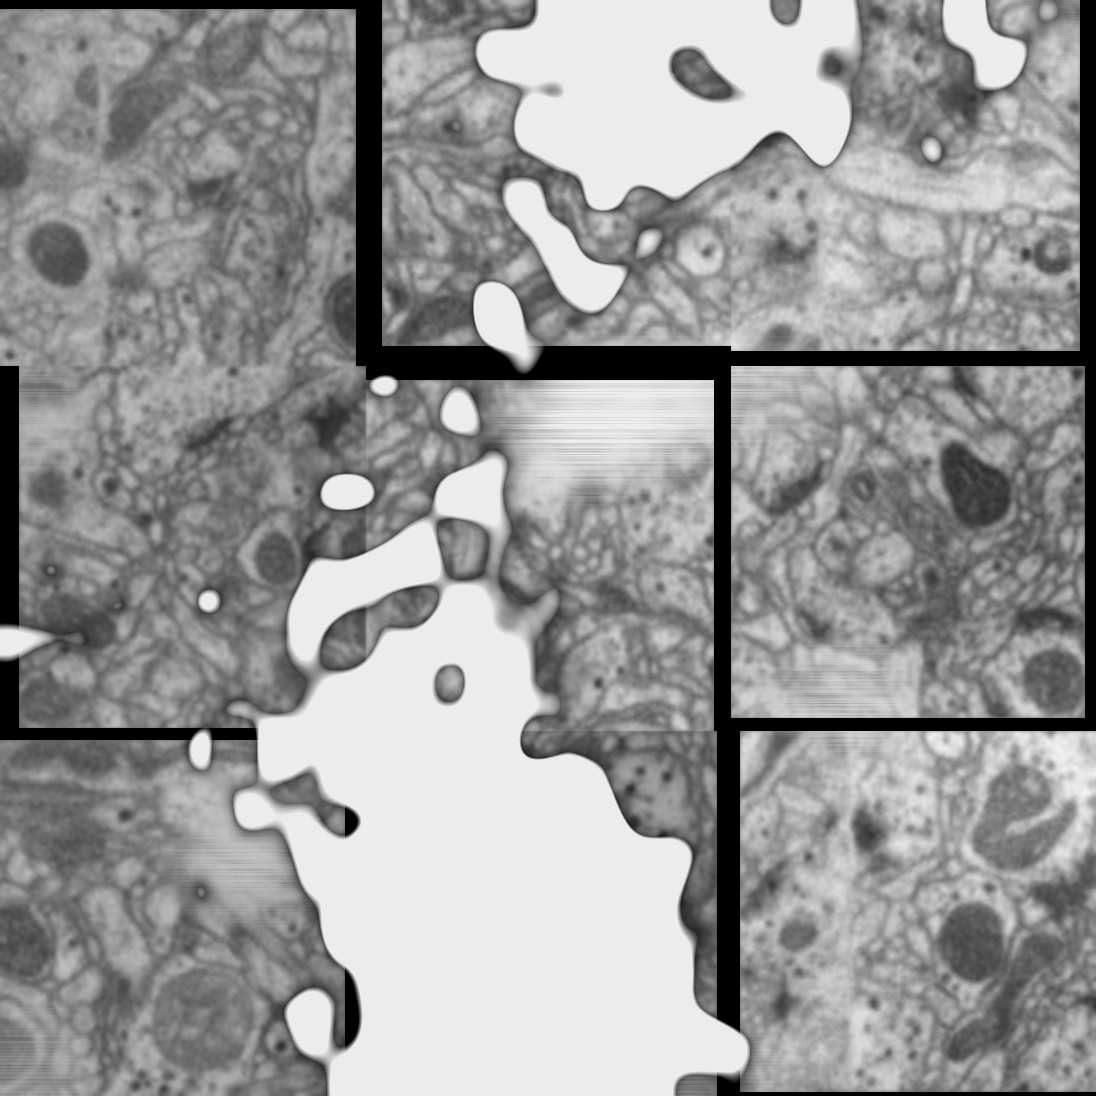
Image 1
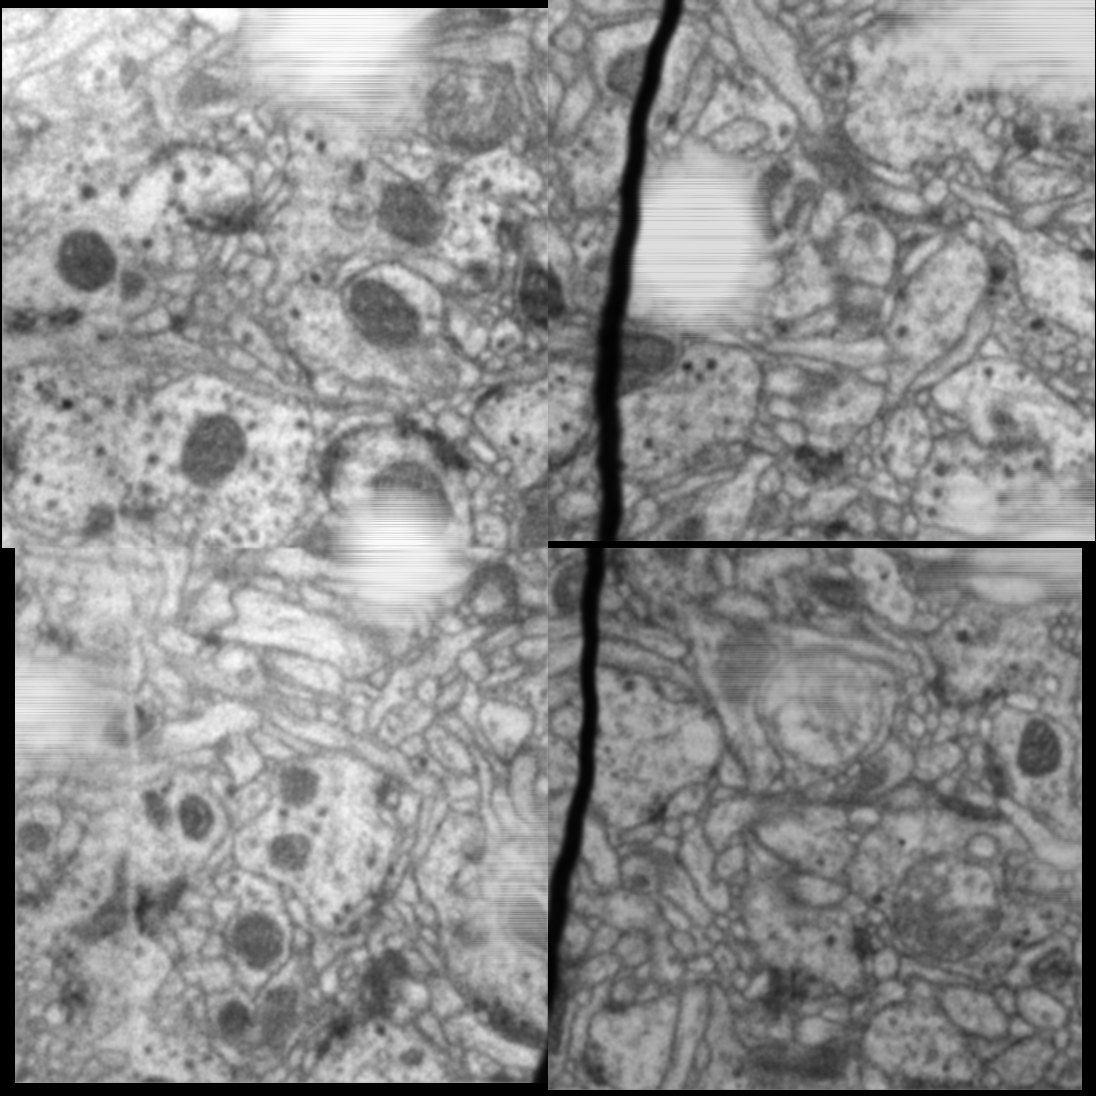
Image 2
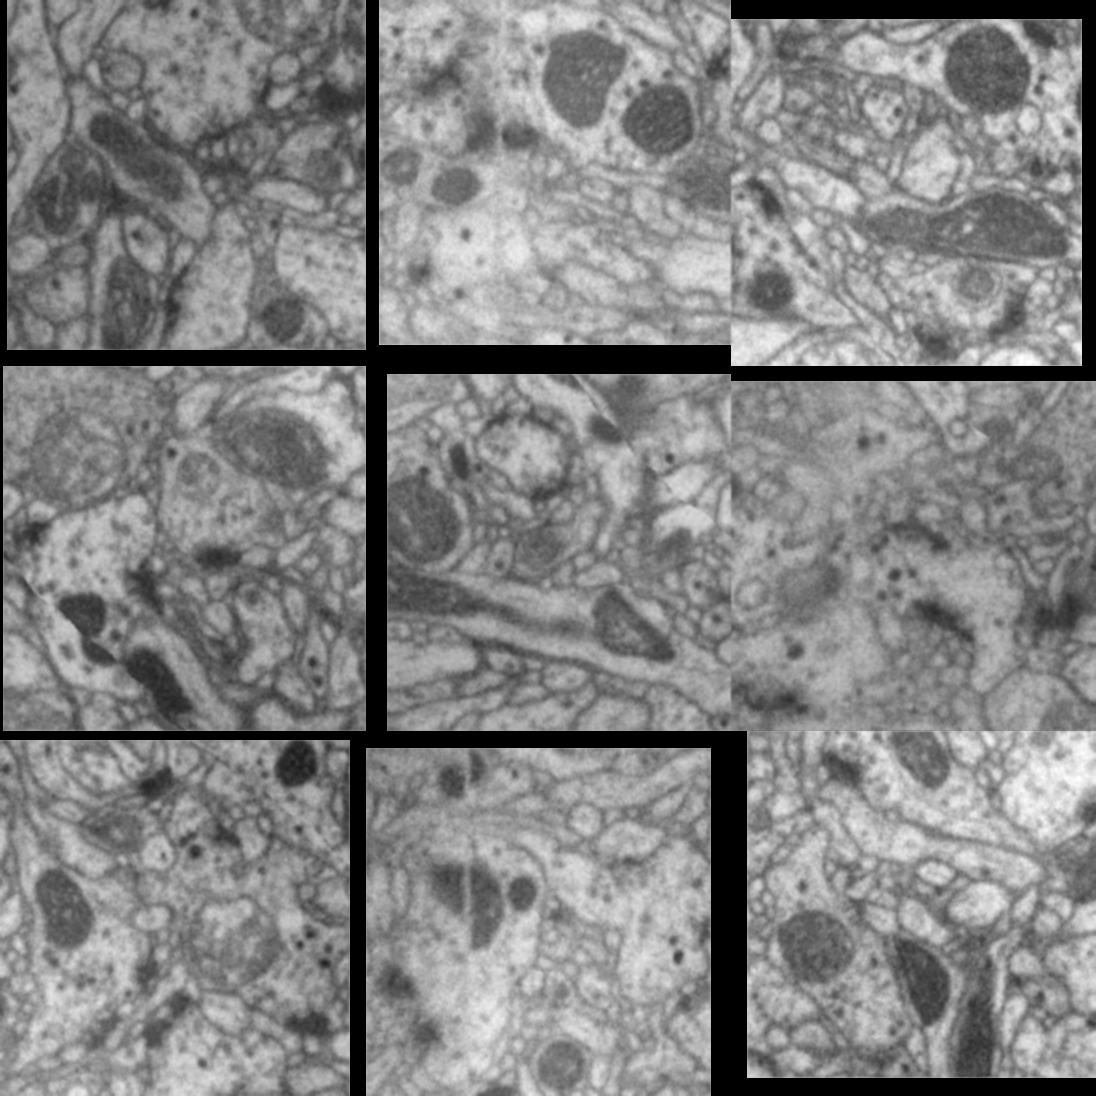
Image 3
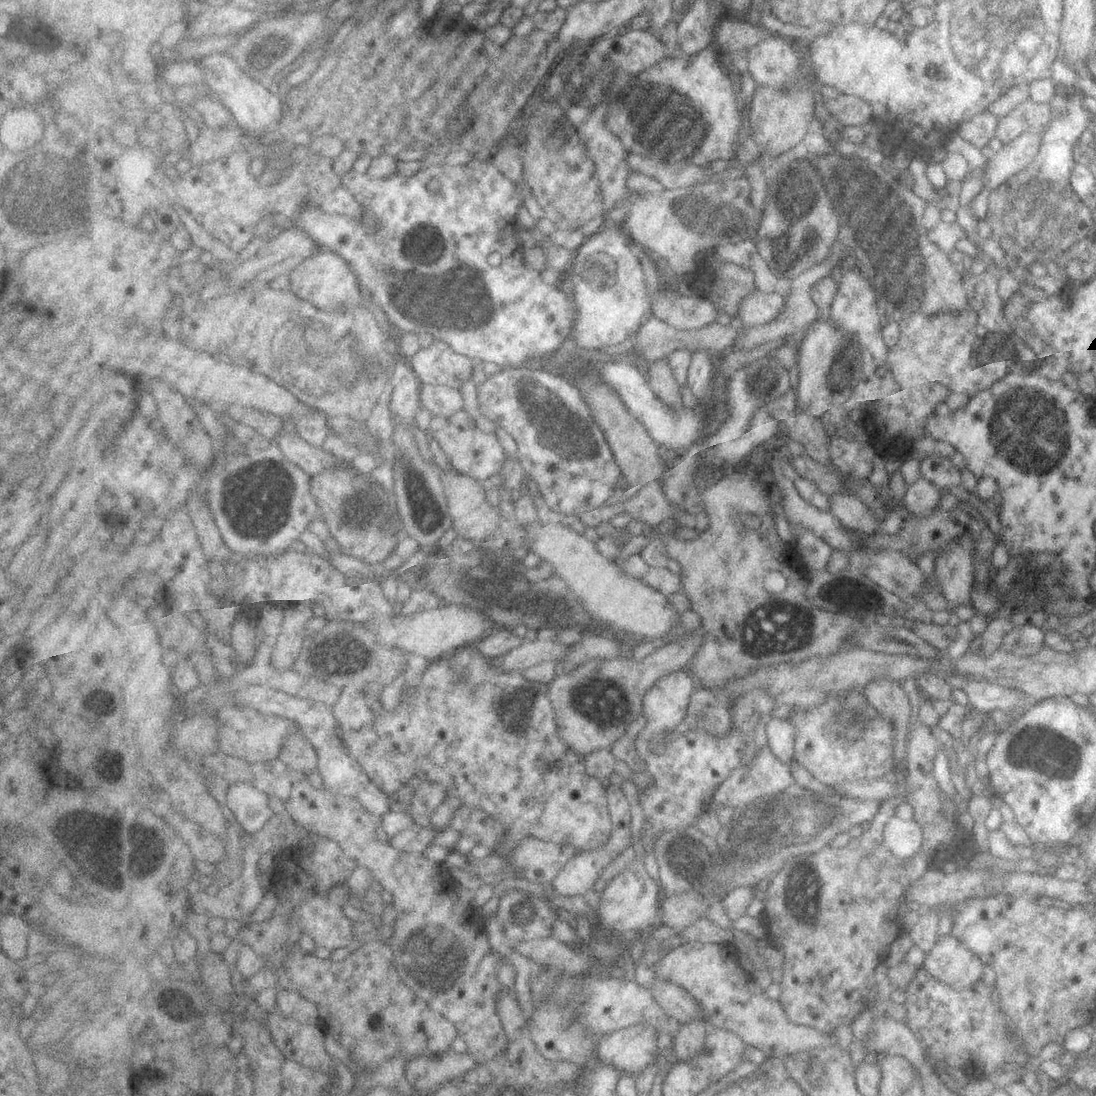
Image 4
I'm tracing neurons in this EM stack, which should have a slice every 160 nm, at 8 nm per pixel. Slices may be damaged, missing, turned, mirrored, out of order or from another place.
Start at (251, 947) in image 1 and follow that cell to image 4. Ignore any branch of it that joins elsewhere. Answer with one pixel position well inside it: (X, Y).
(662, 376)

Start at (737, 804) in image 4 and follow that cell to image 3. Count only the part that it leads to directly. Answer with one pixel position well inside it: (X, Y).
(95, 863)

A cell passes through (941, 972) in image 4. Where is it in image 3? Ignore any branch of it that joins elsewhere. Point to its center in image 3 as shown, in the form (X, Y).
(228, 1012)

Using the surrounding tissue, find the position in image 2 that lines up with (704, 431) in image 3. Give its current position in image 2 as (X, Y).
(669, 424)

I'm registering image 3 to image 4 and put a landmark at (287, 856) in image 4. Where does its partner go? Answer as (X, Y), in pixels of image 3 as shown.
(629, 890)

